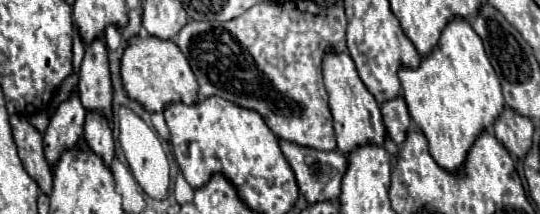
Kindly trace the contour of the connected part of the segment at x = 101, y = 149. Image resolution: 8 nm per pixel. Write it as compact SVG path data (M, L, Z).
M89 113L85 119L83 137L87 139L93 153L97 153L101 157L101 161L107 167L111 167L113 157L115 157L115 143L113 143L113 135L111 135L111 127L109 127L107 119L99 113Z

